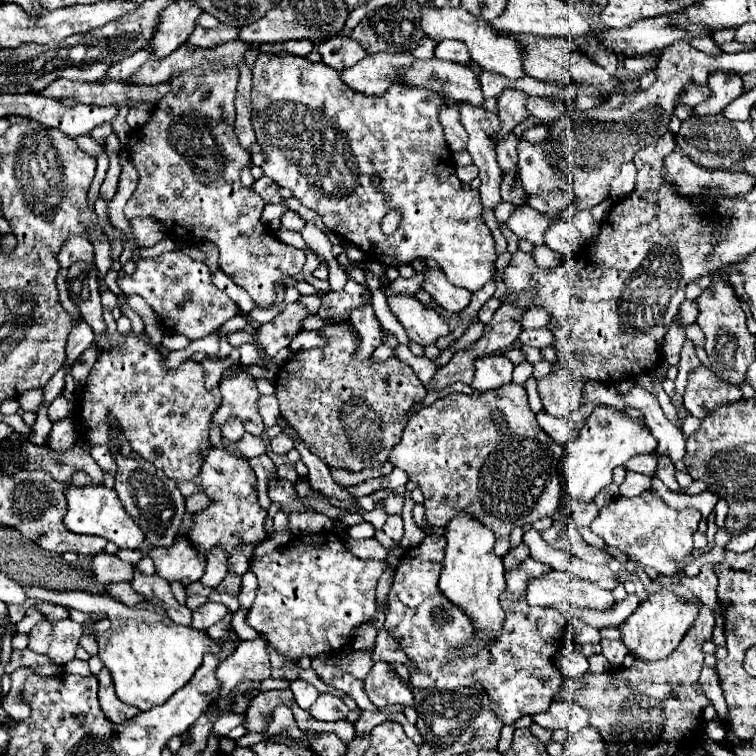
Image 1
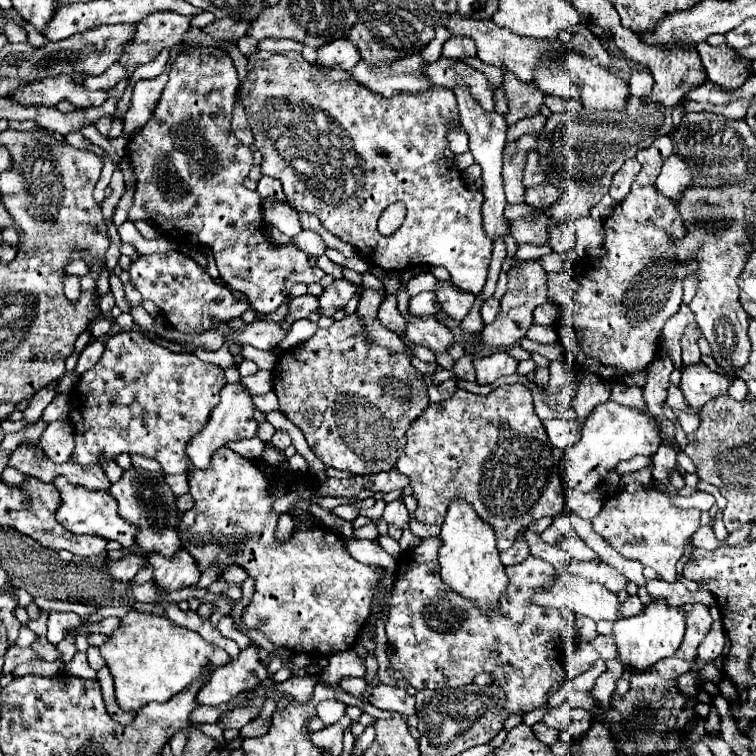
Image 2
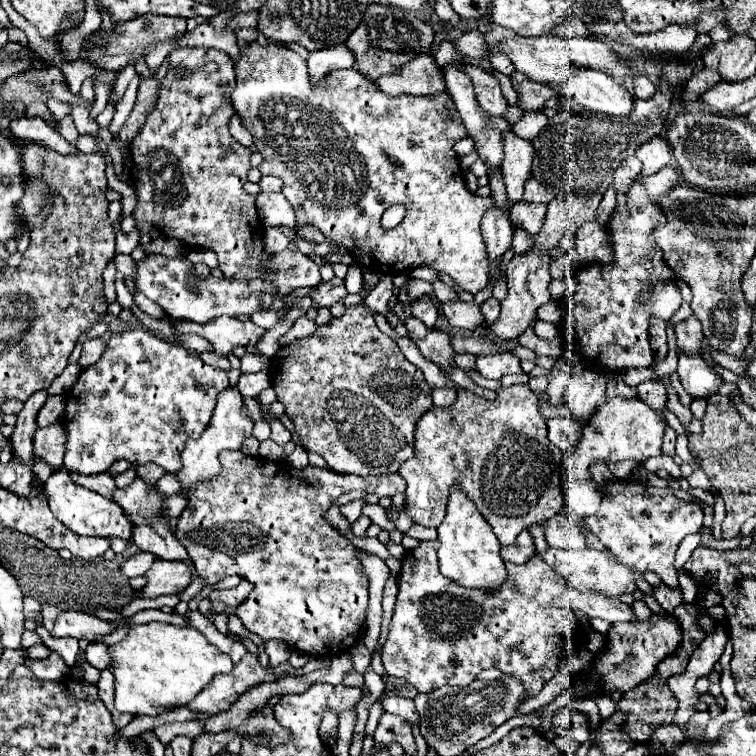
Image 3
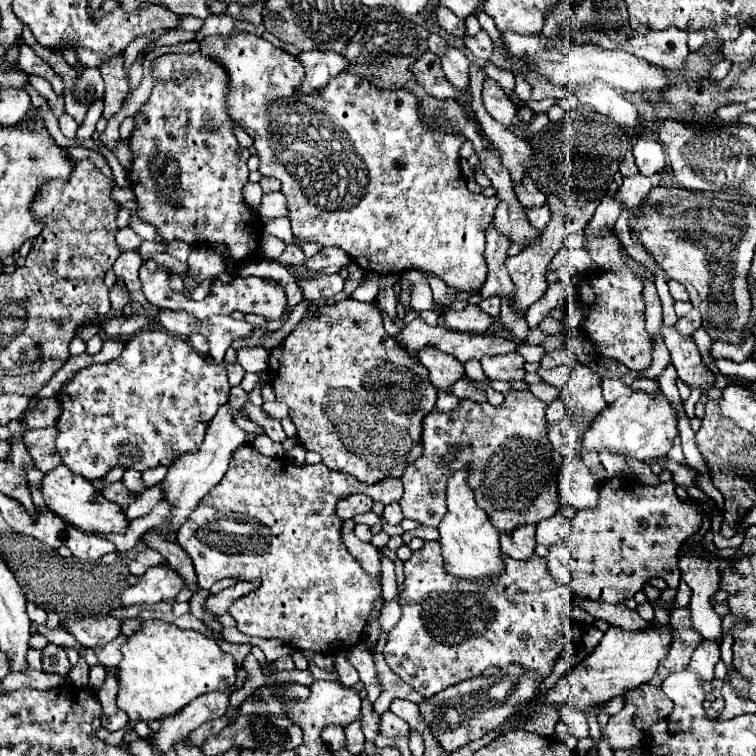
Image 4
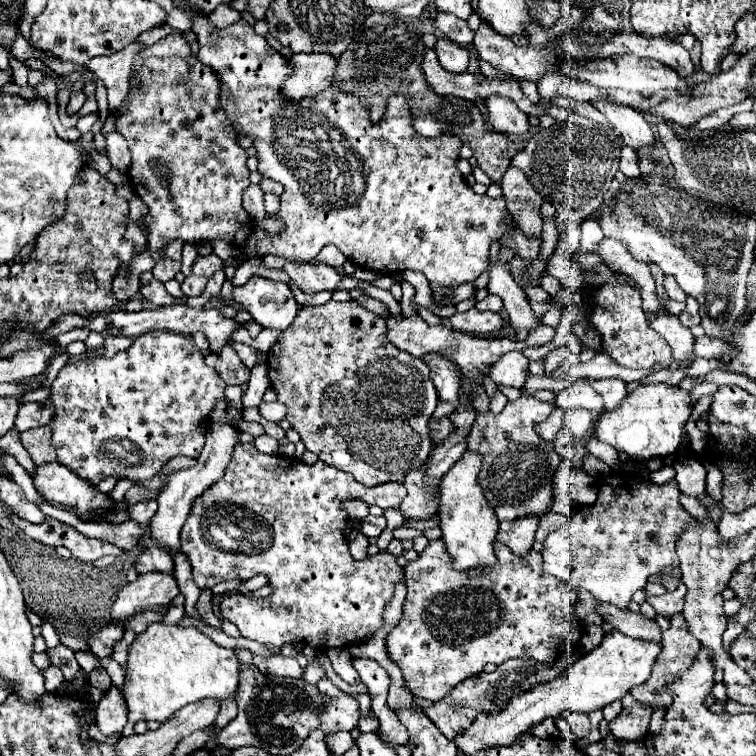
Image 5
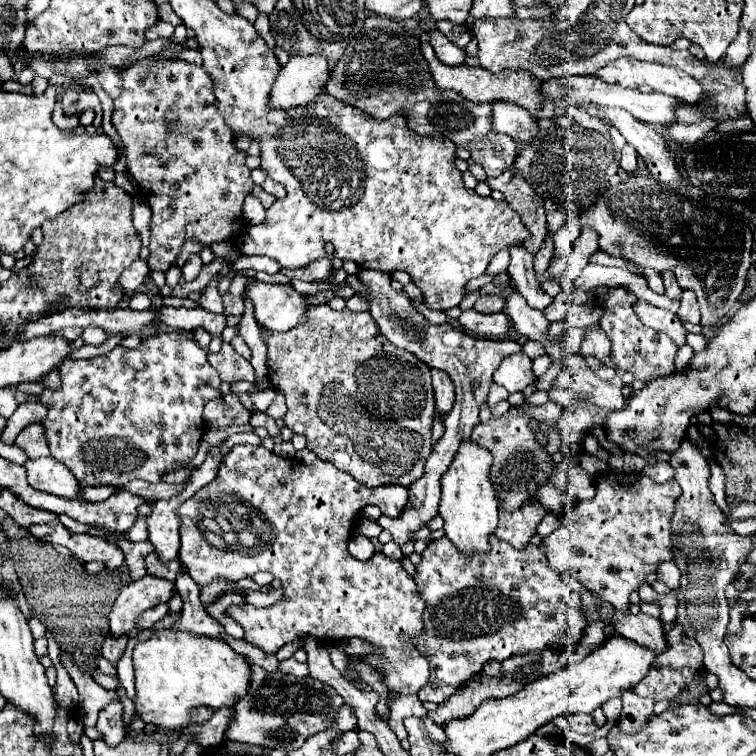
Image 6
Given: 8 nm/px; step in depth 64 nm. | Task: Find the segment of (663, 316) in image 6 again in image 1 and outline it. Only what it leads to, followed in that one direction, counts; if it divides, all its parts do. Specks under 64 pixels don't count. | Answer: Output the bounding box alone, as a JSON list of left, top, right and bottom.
[684,366,742,420]

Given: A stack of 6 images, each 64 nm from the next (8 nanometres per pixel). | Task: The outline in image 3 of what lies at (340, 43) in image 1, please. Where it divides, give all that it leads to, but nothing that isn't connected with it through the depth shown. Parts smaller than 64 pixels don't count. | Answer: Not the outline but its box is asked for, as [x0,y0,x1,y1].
[306,44,354,84]

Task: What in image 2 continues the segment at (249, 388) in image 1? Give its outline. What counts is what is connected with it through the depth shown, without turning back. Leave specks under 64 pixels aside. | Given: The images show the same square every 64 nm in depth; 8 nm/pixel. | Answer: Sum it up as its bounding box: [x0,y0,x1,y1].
[186,382,258,472]

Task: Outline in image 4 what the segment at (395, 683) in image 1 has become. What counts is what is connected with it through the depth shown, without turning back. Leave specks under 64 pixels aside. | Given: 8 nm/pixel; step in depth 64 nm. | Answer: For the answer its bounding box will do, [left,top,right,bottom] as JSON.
[390,700,426,732]

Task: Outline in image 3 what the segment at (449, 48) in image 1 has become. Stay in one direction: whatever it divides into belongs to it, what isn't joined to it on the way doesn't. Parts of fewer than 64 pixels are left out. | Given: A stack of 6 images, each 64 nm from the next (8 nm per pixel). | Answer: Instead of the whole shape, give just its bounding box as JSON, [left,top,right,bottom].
[456,30,488,60]

